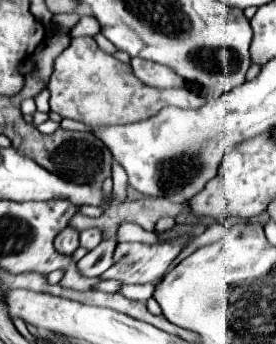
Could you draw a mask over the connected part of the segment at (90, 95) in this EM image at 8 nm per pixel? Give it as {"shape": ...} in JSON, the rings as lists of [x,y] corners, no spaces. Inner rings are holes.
{"shape":[[[75,37],[71,39],[69,47],[55,59],[55,67],[49,79],[49,91],[51,91],[51,111],[59,113],[61,117],[81,121],[91,127],[103,127],[103,125],[127,125],[135,121],[149,119],[157,115],[163,107],[181,107],[181,109],[197,109],[205,103],[205,99],[189,89],[155,89],[143,85],[133,73],[131,65],[125,65],[117,61],[113,55],[107,55],[101,51],[93,37]]]}

